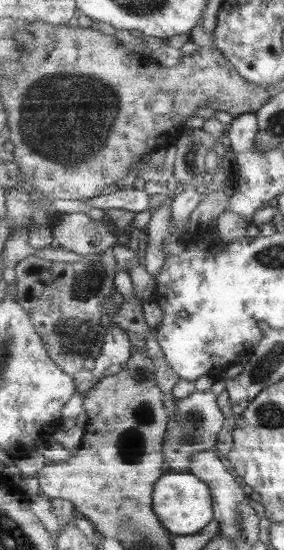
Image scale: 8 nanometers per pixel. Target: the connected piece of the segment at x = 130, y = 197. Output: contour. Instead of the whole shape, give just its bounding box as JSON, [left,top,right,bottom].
[87,187,154,213]

